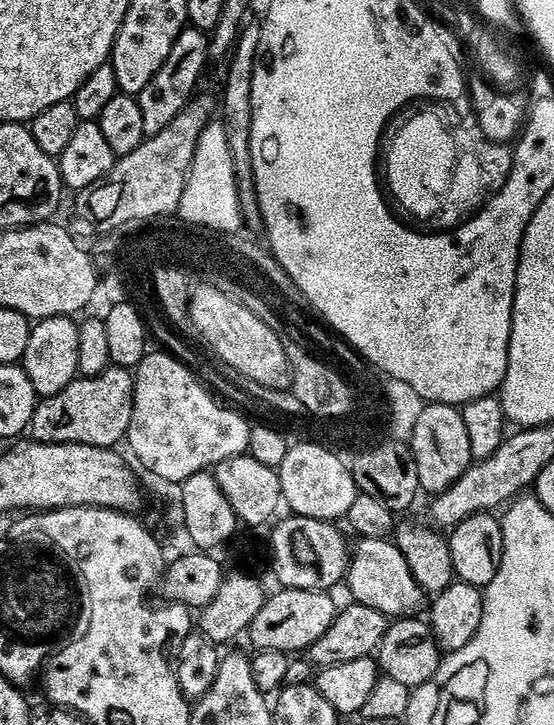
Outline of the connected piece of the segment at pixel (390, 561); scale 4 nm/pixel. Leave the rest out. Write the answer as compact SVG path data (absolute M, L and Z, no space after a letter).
M391 539L355 541L350 552L350 563L346 577L346 588L352 591L351 599L362 606L370 606L370 610L378 610L389 618L412 618L426 604L426 593L422 586L410 574L410 566Z

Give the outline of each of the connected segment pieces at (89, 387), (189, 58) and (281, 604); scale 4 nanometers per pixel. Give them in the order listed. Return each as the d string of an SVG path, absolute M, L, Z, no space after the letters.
M110 366L102 374L78 378L66 390L41 399L30 425L30 436L37 444L85 444L95 448L115 449L116 443L123 441L130 430L134 414L134 390L136 382L133 373L126 368Z
M191 26L185 27L184 31L178 34L174 50L170 50L170 58L166 58L162 70L154 74L150 86L146 86L146 90L142 90L138 97L142 106L145 137L162 134L162 130L166 130L166 126L170 126L170 122L174 122L174 118L178 118L178 114L188 105L188 101L193 99L197 91L196 83L199 82L204 67L210 64L209 43L209 37L205 33Z
M281 587L278 592L272 592L264 608L254 618L248 628L246 640L253 644L257 653L278 651L287 654L307 653L314 642L322 638L330 630L340 610L336 608L334 596L329 593L310 590L298 590Z

